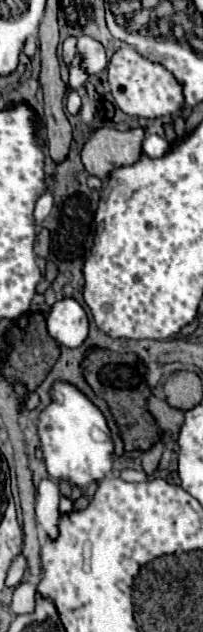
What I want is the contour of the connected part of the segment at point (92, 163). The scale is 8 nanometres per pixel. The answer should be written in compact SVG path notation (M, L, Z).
M113 127L95 129L81 149L81 161L91 175L107 177L111 169L139 159L145 129L117 131Z

